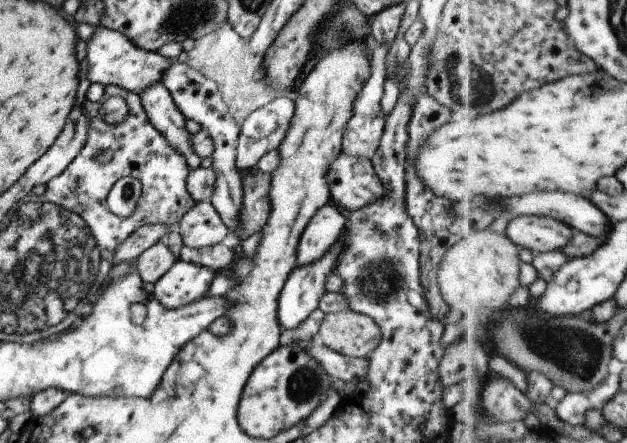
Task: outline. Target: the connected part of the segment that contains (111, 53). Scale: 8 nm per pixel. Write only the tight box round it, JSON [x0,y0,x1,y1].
[85,24,172,94]

